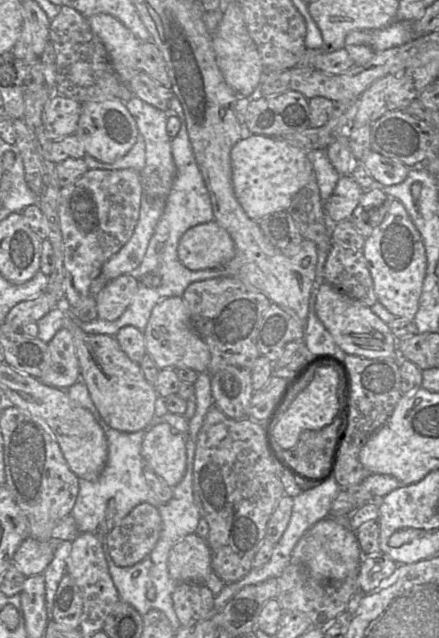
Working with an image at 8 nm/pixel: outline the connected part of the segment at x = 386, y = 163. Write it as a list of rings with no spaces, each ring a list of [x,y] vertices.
[[[368,150],[358,161],[372,179],[385,186],[402,183],[407,177],[409,168],[400,161]]]

